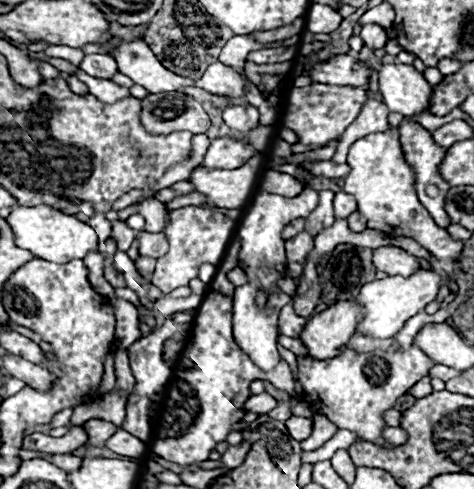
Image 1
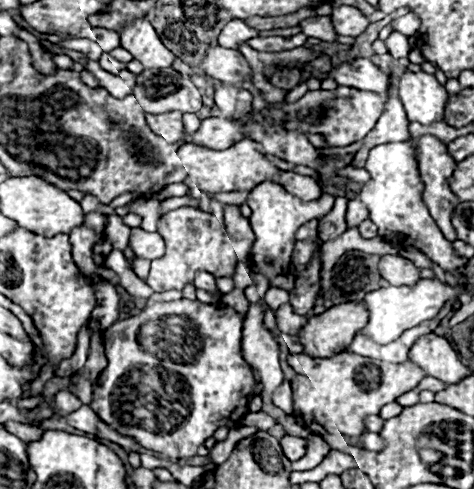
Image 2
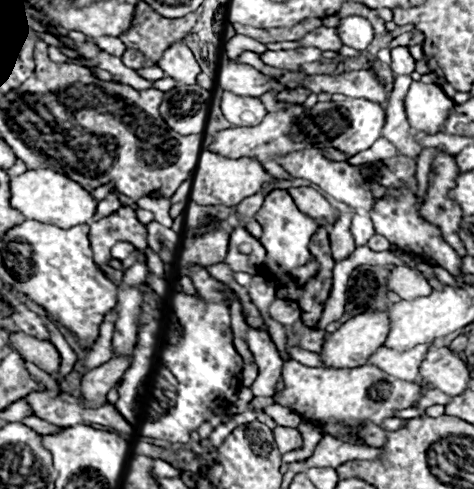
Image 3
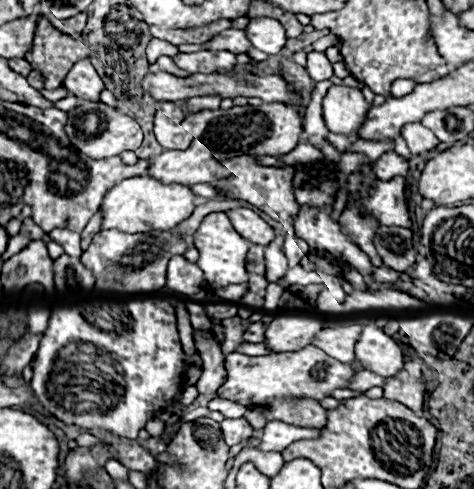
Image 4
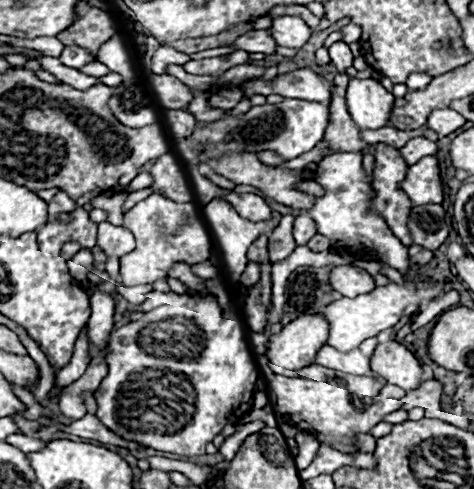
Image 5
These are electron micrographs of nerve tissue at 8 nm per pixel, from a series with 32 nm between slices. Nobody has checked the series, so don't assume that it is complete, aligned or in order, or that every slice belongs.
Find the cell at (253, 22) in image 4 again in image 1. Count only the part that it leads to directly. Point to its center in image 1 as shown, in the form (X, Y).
(321, 19)

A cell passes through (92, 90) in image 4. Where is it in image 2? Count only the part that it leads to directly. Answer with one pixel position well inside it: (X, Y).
(140, 39)

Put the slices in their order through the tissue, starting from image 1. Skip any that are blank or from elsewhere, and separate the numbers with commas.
1, 2, 5, 3, 4

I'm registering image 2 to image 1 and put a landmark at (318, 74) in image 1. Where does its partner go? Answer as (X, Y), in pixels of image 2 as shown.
(343, 77)

